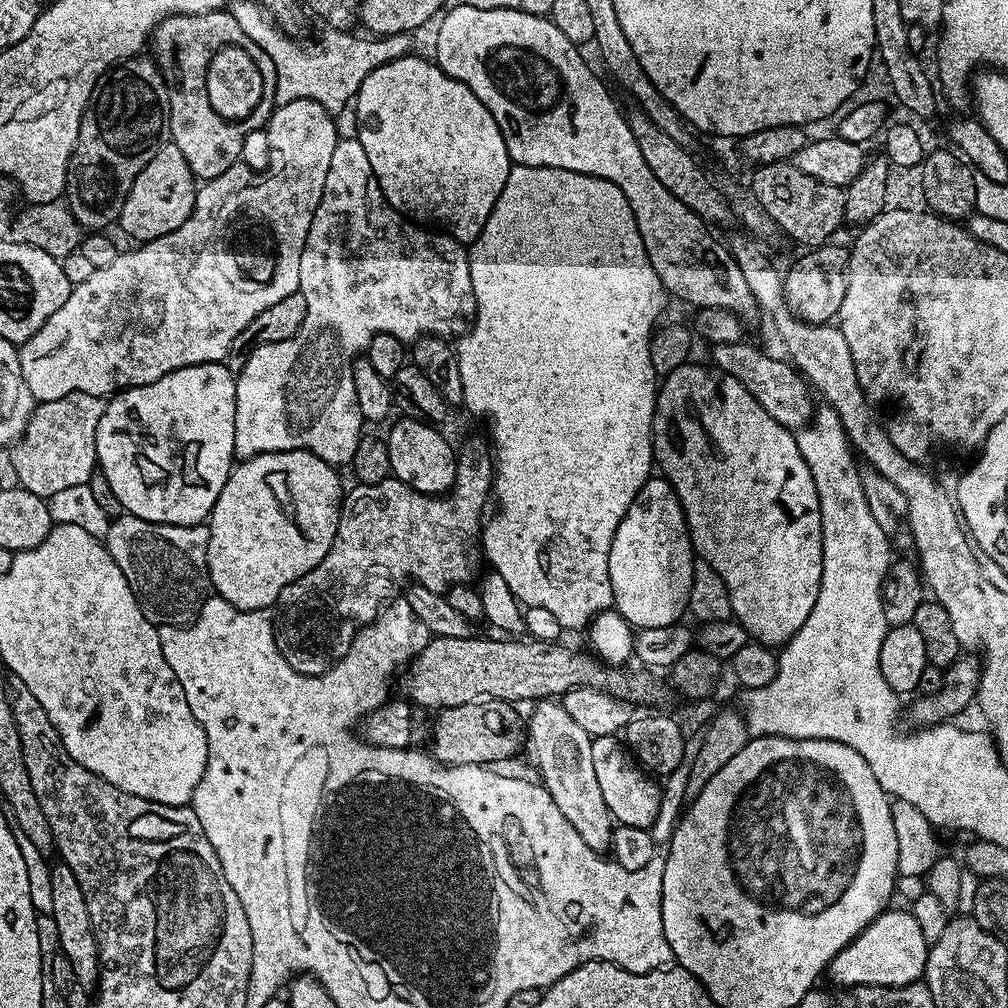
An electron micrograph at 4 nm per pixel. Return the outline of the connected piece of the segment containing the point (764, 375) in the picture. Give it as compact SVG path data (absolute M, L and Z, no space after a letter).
M748 343L711 345L711 363L720 371L738 378L738 382L742 382L742 386L746 386L746 390L750 390L750 394L758 398L758 406L762 406L762 410L766 410L766 414L770 414L774 422L793 430L803 428L813 407L812 400L808 397L808 381L787 359L767 356L762 349Z

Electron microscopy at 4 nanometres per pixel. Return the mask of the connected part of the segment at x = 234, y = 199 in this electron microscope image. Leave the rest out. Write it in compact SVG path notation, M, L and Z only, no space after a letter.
M298 100L290 102L289 104L279 106L279 115L275 117L274 124L278 127L269 134L268 140L273 144L276 149L269 154L270 160L268 169L265 172L255 172L250 165L244 164L245 162L237 162L231 164L222 174L218 174L218 178L213 180L205 180L199 185L196 194L196 205L192 208L190 218L186 218L186 222L182 222L182 226L178 230L174 230L170 234L166 234L162 238L154 238L147 242L141 243L136 246L133 252L121 251L119 256L116 257L114 262L111 262L110 266L106 266L104 269L95 269L95 272L87 278L86 282L75 285L70 294L70 298L66 302L62 302L62 306L58 310L54 310L54 314L50 314L50 318L46 323L35 332L28 341L19 345L18 351L20 353L20 365L22 366L22 376L26 378L26 386L30 386L30 394L36 399L37 402L43 402L46 400L57 400L62 398L66 394L71 392L85 392L86 394L94 394L95 396L102 396L105 398L111 397L117 390L123 390L126 388L137 388L138 386L146 386L150 382L158 382L158 378L162 378L166 374L170 374L174 370L179 368L185 368L186 366L194 366L195 364L215 364L223 361L225 357L232 351L232 343L234 338L238 338L238 334L242 334L242 330L246 330L246 326L250 322L254 322L254 318L258 318L258 314L262 314L262 310L266 310L270 306L274 306L274 302L282 302L282 298L286 298L290 294L294 294L300 290L300 263L302 262L302 250L306 246L306 234L310 230L310 222L314 218L314 210L318 210L318 202L322 202L322 190L326 186L326 174L330 174L330 158L334 155L334 146L338 139L338 133L336 133L337 122L334 116L327 112L318 102L314 100Z

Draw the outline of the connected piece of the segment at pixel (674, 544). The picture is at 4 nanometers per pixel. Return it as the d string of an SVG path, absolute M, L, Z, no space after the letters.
M660 474L653 475L642 486L642 490L638 490L622 522L618 522L618 530L610 546L610 586L615 611L620 612L622 618L626 618L626 622L636 630L677 623L682 617L680 615L688 612L693 563L692 539L680 499L676 497L676 491L672 489L669 480Z

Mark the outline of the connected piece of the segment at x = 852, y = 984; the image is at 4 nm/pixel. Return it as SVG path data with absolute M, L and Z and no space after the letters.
M885 910L877 920L870 922L870 926L866 926L866 930L862 930L862 934L855 936L855 938L830 961L826 969L826 976L827 979L830 978L836 983L833 985L839 986L841 989L861 988L862 986L897 988L898 986L915 984L923 977L930 946L926 942L926 938L922 938L922 929L918 926L918 922L914 922L911 911L892 911L893 910Z

